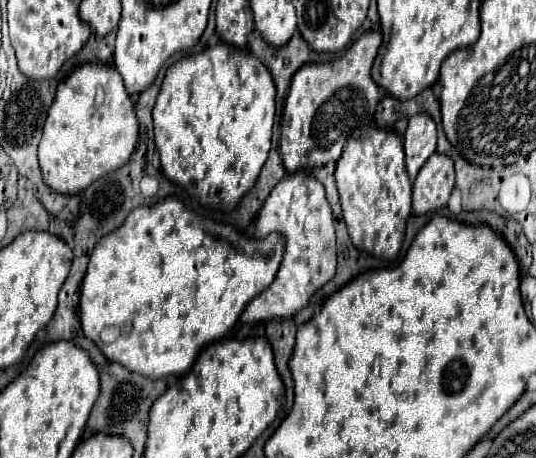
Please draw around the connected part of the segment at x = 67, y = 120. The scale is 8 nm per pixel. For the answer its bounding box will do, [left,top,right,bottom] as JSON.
[39,63,139,193]

